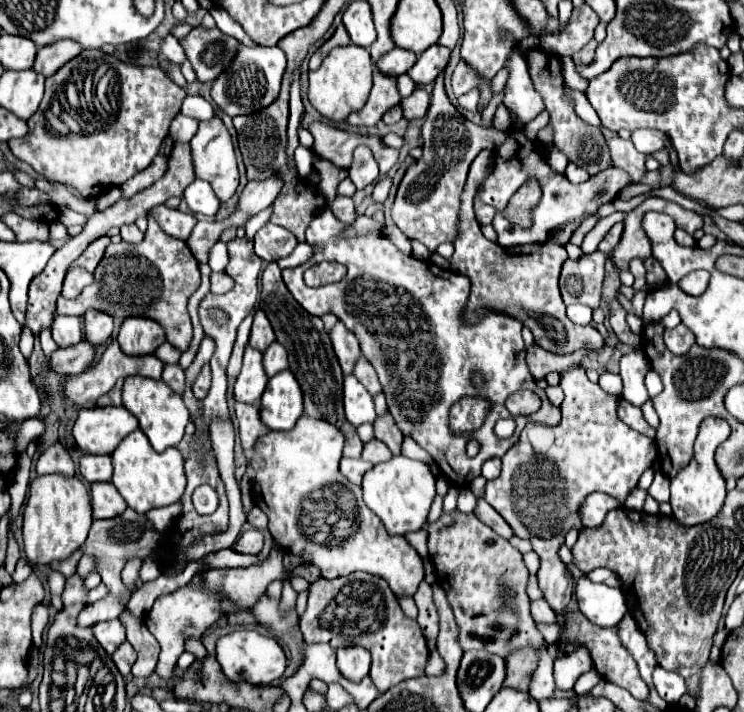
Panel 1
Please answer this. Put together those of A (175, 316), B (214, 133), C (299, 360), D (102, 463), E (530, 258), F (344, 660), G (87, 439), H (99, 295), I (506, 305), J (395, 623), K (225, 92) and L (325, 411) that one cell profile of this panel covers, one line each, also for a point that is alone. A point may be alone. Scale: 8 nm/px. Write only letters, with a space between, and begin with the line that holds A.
A H
B
C L
D
E I
F
G
J
K

